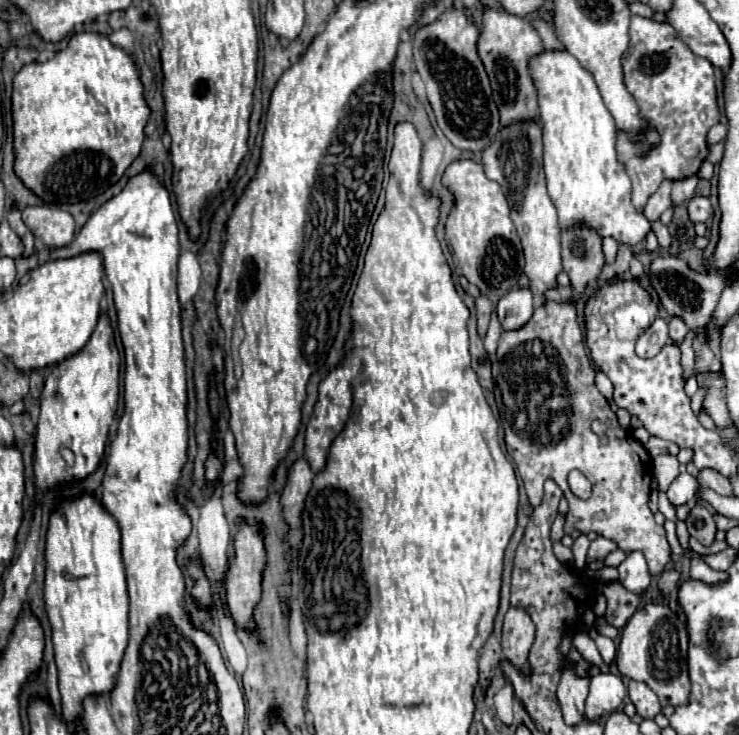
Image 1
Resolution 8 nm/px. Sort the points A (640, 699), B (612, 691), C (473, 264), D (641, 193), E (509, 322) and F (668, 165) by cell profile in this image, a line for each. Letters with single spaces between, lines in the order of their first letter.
A
B
C
D F
E

